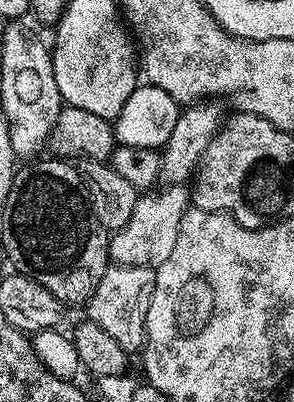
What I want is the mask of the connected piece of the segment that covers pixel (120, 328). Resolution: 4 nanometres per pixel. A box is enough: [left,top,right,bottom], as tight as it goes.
[85,265,155,353]

